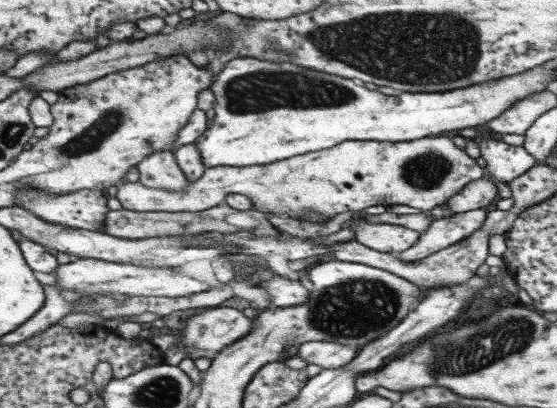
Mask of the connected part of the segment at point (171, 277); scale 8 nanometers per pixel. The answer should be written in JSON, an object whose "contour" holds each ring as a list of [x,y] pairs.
{"contour":[[[82,258],[60,264],[54,272],[58,288],[72,289],[80,293],[106,294],[120,292],[131,297],[166,296],[176,298],[204,292],[210,288],[206,282],[185,276],[169,267],[146,267],[142,265],[118,264],[108,261]]]}

